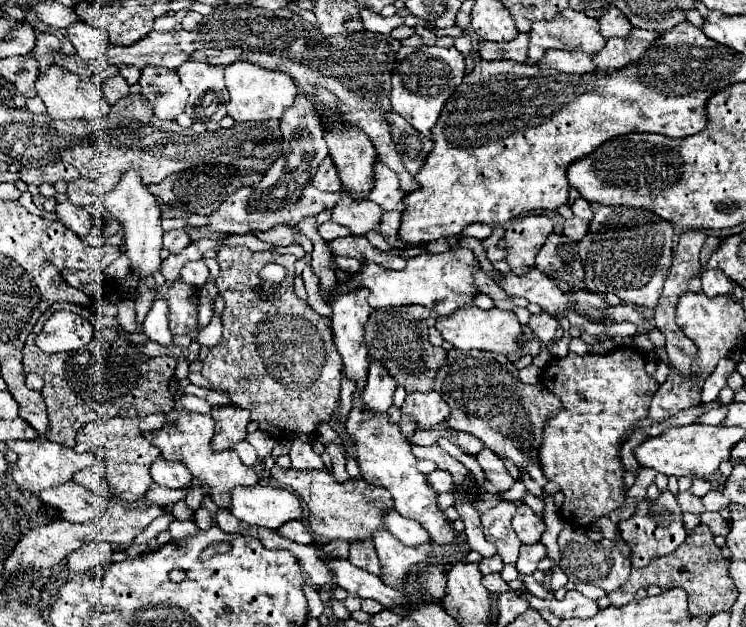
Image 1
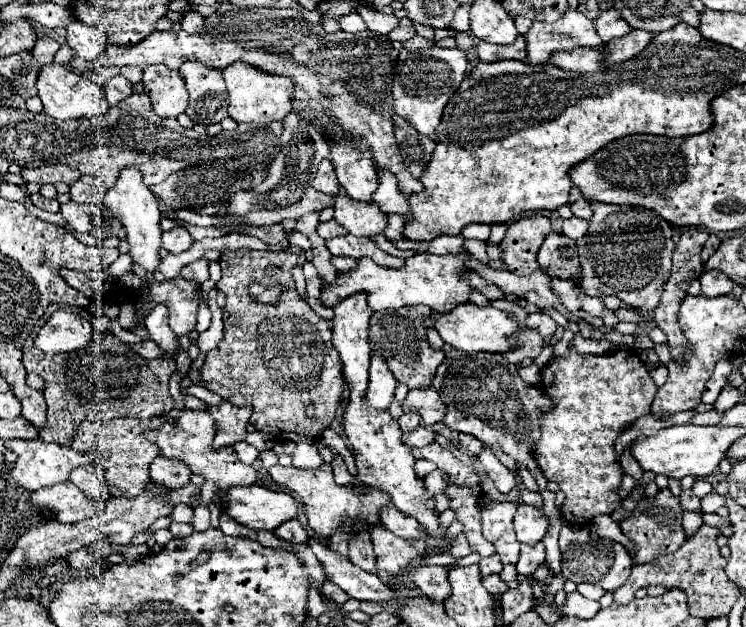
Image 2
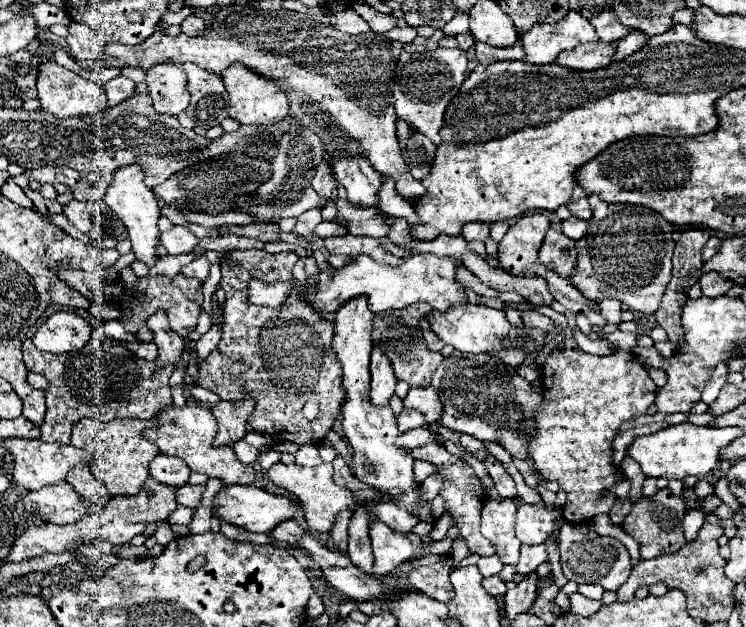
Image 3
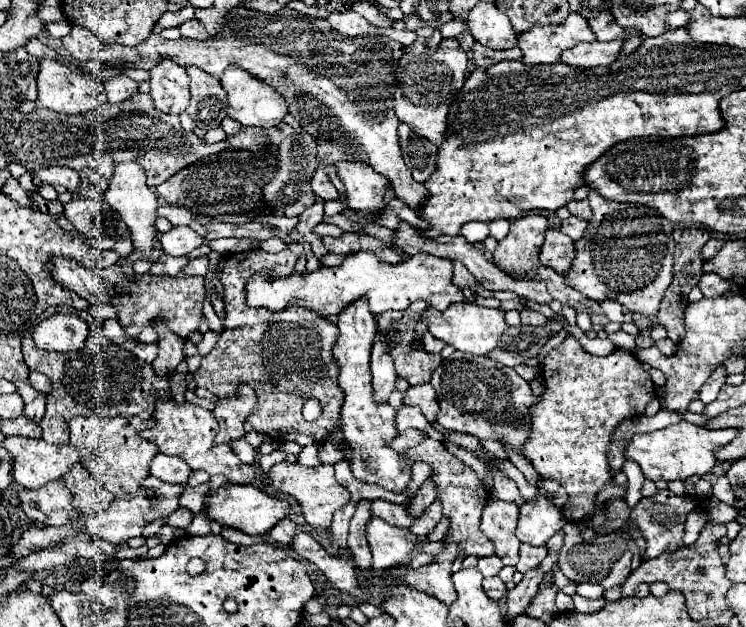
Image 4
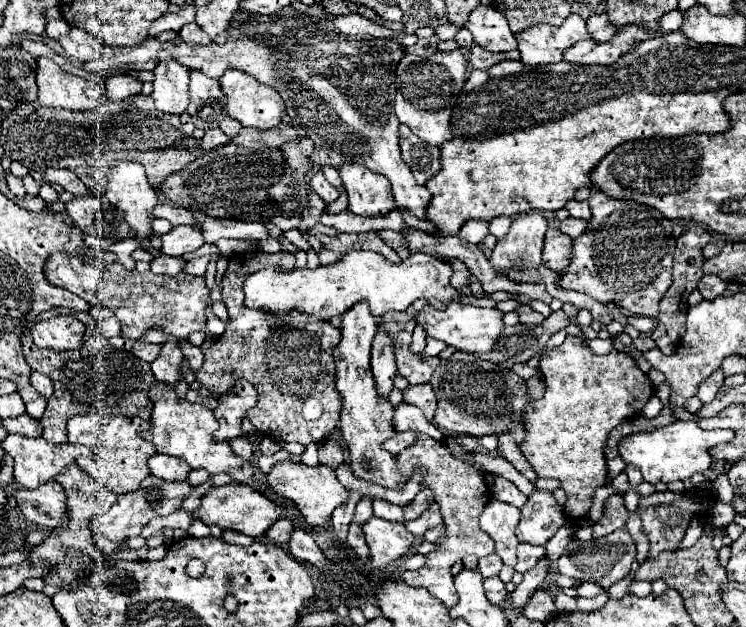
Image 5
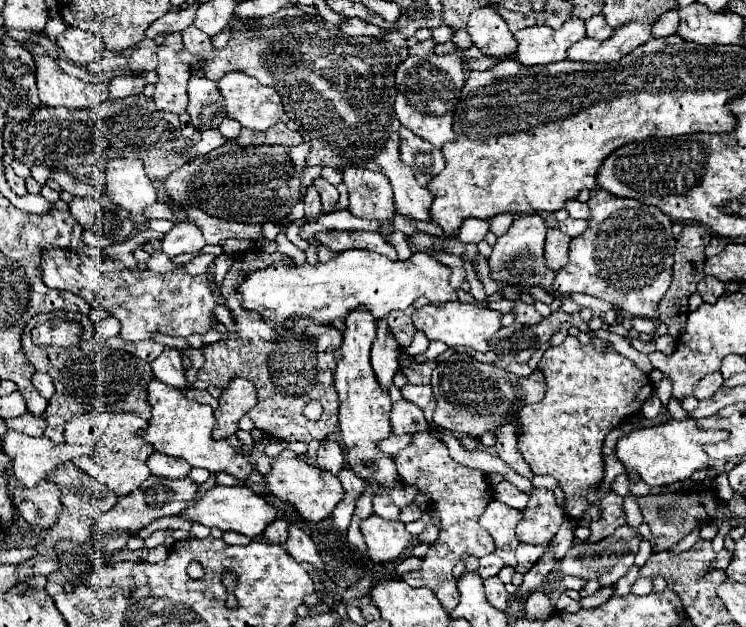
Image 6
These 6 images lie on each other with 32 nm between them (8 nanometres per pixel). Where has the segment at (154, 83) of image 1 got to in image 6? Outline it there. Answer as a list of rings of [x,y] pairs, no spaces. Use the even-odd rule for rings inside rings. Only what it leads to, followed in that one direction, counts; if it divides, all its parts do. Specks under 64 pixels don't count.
[[[166,32],[164,36],[164,42],[158,46],[158,76],[160,76],[160,82],[156,84],[156,92],[154,92],[154,102],[160,110],[166,110],[166,112],[174,112],[174,114],[184,114],[186,112],[186,106],[188,106],[188,92],[186,92],[186,84],[190,80],[190,66],[184,64],[180,58],[178,58],[178,52],[182,50],[182,32]]]

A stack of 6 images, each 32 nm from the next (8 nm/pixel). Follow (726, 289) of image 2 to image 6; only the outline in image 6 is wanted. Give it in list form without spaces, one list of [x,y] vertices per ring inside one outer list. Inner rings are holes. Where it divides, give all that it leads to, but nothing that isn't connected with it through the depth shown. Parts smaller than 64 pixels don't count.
[[[704,276],[704,280],[698,284],[698,294],[708,304],[714,304],[720,296],[724,296],[724,292],[726,292],[724,284],[720,280],[716,280],[714,276]]]

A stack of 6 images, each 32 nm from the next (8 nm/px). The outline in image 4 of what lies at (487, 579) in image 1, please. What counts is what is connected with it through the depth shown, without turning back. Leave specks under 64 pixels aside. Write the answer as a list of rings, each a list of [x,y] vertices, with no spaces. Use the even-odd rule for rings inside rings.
[[[498,576],[486,578],[484,580],[484,590],[486,590],[488,598],[494,600],[494,602],[500,602],[506,596],[506,586],[504,586],[504,582]]]

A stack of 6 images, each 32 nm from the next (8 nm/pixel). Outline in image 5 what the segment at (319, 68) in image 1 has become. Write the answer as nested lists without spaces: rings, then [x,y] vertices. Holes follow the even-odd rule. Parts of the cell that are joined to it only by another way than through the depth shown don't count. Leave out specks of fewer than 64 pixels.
[[[286,6],[272,16],[234,12],[228,26],[228,40],[222,46],[212,42],[208,48],[200,48],[188,46],[186,42],[170,44],[146,38],[134,48],[108,50],[112,56],[108,72],[154,70],[154,56],[160,50],[170,50],[178,62],[210,78],[220,78],[228,68],[236,68],[272,86],[280,92],[286,114],[312,138],[312,164],[338,168],[360,162],[392,182],[398,210],[428,220],[426,208],[430,204],[430,192],[414,180],[410,166],[400,158],[398,146],[400,122],[394,114],[394,72],[404,56],[402,44],[390,38],[346,36],[326,18],[306,16]]]

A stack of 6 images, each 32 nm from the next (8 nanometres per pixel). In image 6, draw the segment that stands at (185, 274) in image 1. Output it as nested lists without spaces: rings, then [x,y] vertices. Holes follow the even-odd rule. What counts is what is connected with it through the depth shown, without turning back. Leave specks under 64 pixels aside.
[[[198,254],[198,256],[194,256],[194,258],[184,266],[184,270],[190,272],[190,274],[204,274],[206,268],[210,266],[210,262],[212,262],[214,258],[216,258],[216,256],[212,256],[212,254]]]

